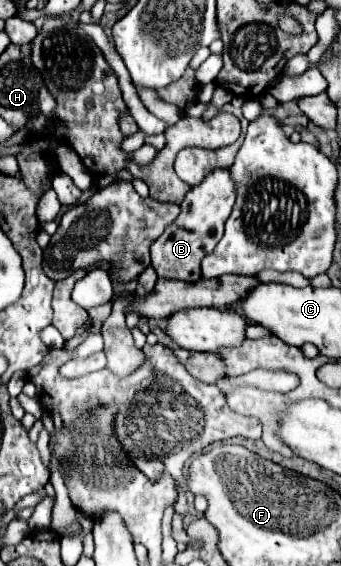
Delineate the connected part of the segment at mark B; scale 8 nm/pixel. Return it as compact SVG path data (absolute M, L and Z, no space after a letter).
M231 168L213 170L199 186L193 186L181 202L181 214L165 228L165 232L151 246L151 266L157 276L195 282L201 278L201 260L211 254L223 236L223 224L231 214L235 202L235 182L231 180Z

